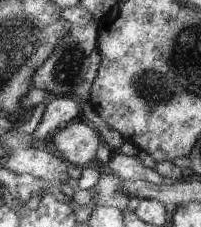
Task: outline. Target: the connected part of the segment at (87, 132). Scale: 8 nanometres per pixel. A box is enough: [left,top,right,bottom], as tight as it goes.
[53,119,102,167]

